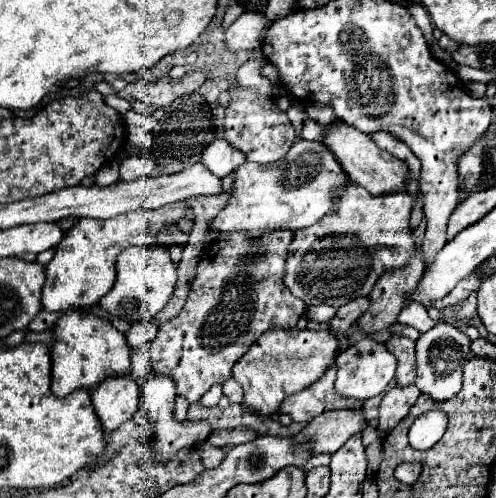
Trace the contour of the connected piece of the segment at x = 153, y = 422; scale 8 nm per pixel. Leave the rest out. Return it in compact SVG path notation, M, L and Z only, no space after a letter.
M150 374L148 382L142 388L142 394L144 394L144 402L148 406L148 418L150 418L150 422L148 422L146 434L148 434L148 444L150 444L154 462L164 464L170 458L174 458L182 448L190 448L190 446L194 446L194 444L198 444L198 442L202 442L202 440L206 440L210 436L210 426L208 424L204 424L204 422L188 422L188 424L182 424L182 422L178 422L174 418L176 386L174 386L172 378Z

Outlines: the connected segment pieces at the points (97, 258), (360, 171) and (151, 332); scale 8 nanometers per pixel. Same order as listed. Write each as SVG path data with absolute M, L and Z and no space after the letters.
M186 202L168 204L158 210L136 210L120 214L112 220L100 222L94 218L80 218L56 246L54 258L46 266L46 284L42 288L42 306L48 312L64 312L70 306L86 308L98 304L98 300L110 292L116 276L116 258L124 248L130 246L150 246L156 244L156 234L160 234L168 224L184 218L190 212Z
M342 124L340 128L334 128L326 134L326 138L322 140L340 160L340 164L344 168L348 168L348 178L352 178L354 184L366 188L372 196L382 196L382 194L394 194L394 192L406 192L408 190L408 164L404 160L394 158L390 152L378 148L368 134Z
M148 322L148 324L138 324L130 328L126 334L126 340L130 342L130 346L140 348L140 346L148 346L156 338L156 334L158 334L158 326L154 322Z

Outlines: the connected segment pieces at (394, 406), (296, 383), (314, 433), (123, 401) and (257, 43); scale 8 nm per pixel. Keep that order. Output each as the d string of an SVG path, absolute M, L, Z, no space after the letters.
M414 384L394 386L392 390L388 390L380 402L378 432L386 434L388 430L392 430L392 426L396 426L396 422L400 422L400 418L408 414L410 406L416 402L418 396L420 396L420 390L416 390Z
M268 330L240 362L232 368L234 380L244 390L244 404L262 420L270 414L278 414L286 396L294 396L304 388L318 382L328 368L332 368L338 352L338 342L330 332L310 330Z
M344 408L344 410L330 410L316 416L300 434L298 438L312 438L314 440L314 454L334 454L344 446L348 438L362 432L368 426L366 414L362 408Z
M118 374L106 378L92 390L92 402L98 418L102 418L104 432L116 430L124 420L138 410L140 386L132 374Z
M244 12L224 32L224 44L234 54L242 50L256 50L262 46L268 26L270 26L270 20L266 16L256 12Z

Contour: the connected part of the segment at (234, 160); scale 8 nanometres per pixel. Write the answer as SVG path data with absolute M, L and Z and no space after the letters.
M214 140L210 146L206 146L202 154L202 164L208 166L208 170L212 170L220 178L230 174L244 162L246 162L244 152L230 146L230 142L224 142L224 140Z

